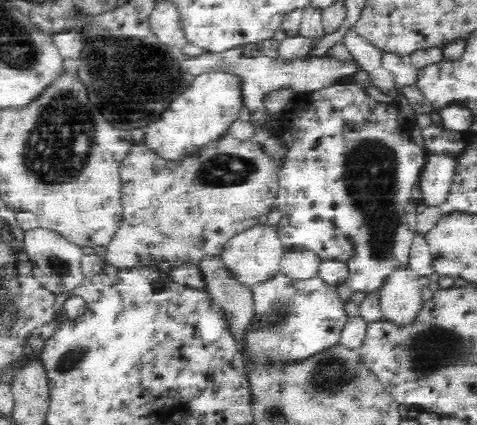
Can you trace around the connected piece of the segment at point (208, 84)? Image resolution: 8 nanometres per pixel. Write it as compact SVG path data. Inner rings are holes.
M201 70L190 84L177 94L158 121L145 129L144 141L165 158L183 157L201 147L224 137L229 127L244 115L243 76L231 70Z

